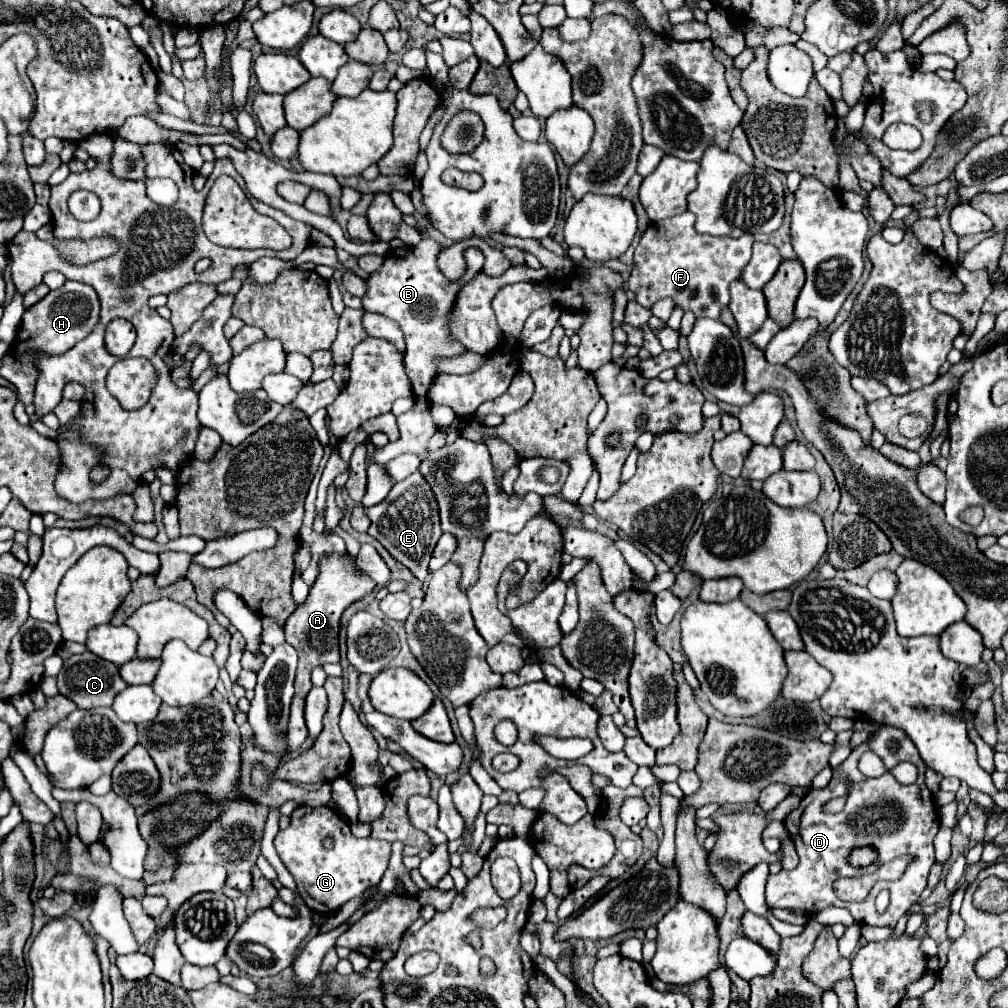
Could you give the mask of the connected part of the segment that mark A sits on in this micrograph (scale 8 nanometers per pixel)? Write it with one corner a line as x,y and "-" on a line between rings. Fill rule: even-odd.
326,553
318,565
320,565
320,573
318,573
316,583
310,587
308,599
296,609
296,613
292,613
292,617
288,617
288,621
284,625
286,641
290,645
294,645
300,655
298,673
296,673
296,697
292,701
290,723
288,723
288,753
294,751
294,747
300,747
308,737
308,731
304,725
304,699
306,699
308,691
312,689
312,683
310,683
312,669
316,665
340,663
338,631
340,631
342,613
352,603
374,593
374,589
376,589
376,583
366,573
356,569
354,557
350,557
346,553

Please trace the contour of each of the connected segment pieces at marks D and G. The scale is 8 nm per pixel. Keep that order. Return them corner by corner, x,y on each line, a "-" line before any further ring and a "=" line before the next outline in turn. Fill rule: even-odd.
882,725
878,731
874,731
866,743
862,743
860,747
856,747
850,757
836,769
836,777
830,781
830,785
826,789
812,789
798,805
798,809
794,809
788,817
786,817
786,827
790,833
790,839
800,855
800,863
796,869
787,871
782,869
780,873
769,874
768,883
766,883
766,905
768,907
782,907
782,909
802,909
806,913
816,913
822,911
830,905
834,907
846,907
850,909
852,917
858,923
868,923
868,925
878,925
878,927
890,927
894,929
898,919
917,902
920,893
926,887
926,877
928,871
934,863
934,847
932,841
938,833
938,813
934,807
934,797
928,791
928,787
924,785
924,773
926,773
926,765
918,755
916,745
912,743
912,739
898,727
892,725
-
890,739
900,739
900,751
898,753
888,753
888,741
-
864,751
874,751
886,765
888,769
892,769
894,765
898,765
900,761
912,761
918,767
918,781
914,785
900,785
890,773
884,773
878,779
868,779
858,771
858,759
-
846,777
852,779
852,789
846,791
-
832,797
846,797
846,807
840,813
826,813
822,807
832,799
-
880,807
890,811
888,819
886,815
880,815
880,819
872,821
874,809
-
862,845
872,845
876,849
878,861
866,867
852,867
848,863
848,855
852,849
862,847
-
898,855
910,855
916,861
906,869
904,877
900,881
888,881
886,887
874,887
868,901
864,903
844,903
836,897
836,893
832,891
832,883
838,877
856,877
856,875
864,875
864,873
872,873
878,865
892,861
-
886,889
890,891
890,905
888,911
884,915
876,913
874,907
874,899
876,895
=
300,805
290,815
290,827
278,831
274,839
274,847
288,867
290,875
296,881
300,897
312,907
316,913
324,915
336,911
340,905
364,893
368,887
376,885
386,871
390,859
390,843
378,839
358,839
352,835
348,821
344,821
334,809
322,807
306,807
-
322,839
332,839
332,849
322,847

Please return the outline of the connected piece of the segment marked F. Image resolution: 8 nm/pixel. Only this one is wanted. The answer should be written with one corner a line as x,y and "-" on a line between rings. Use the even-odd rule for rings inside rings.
686,211
648,225
634,251
628,289
636,293
636,301
646,309
670,297
682,311
692,311
696,317
720,319
722,309
728,307
730,301
728,285
738,279
748,265
754,239
750,233
740,239
700,235
694,227
695,218

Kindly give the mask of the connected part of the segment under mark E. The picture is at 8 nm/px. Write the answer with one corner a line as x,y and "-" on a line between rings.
418,471
412,473
404,481
396,483
392,487
392,493
388,493
388,497
380,505
364,507
364,513
372,521
368,535
372,535
376,541
380,541
396,561
400,561
404,567
408,567
414,573
414,577
424,581
428,577
430,555
436,547
436,541
442,535
438,505
436,505
432,489
428,489
428,483
424,481
424,477
420,477

